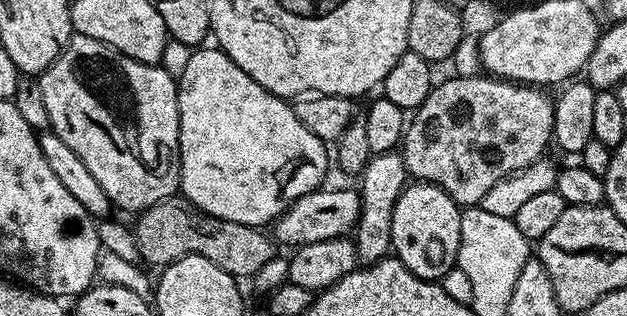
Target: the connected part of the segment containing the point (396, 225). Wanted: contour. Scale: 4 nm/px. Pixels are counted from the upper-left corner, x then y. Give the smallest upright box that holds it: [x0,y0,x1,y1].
[391,183,461,281]

